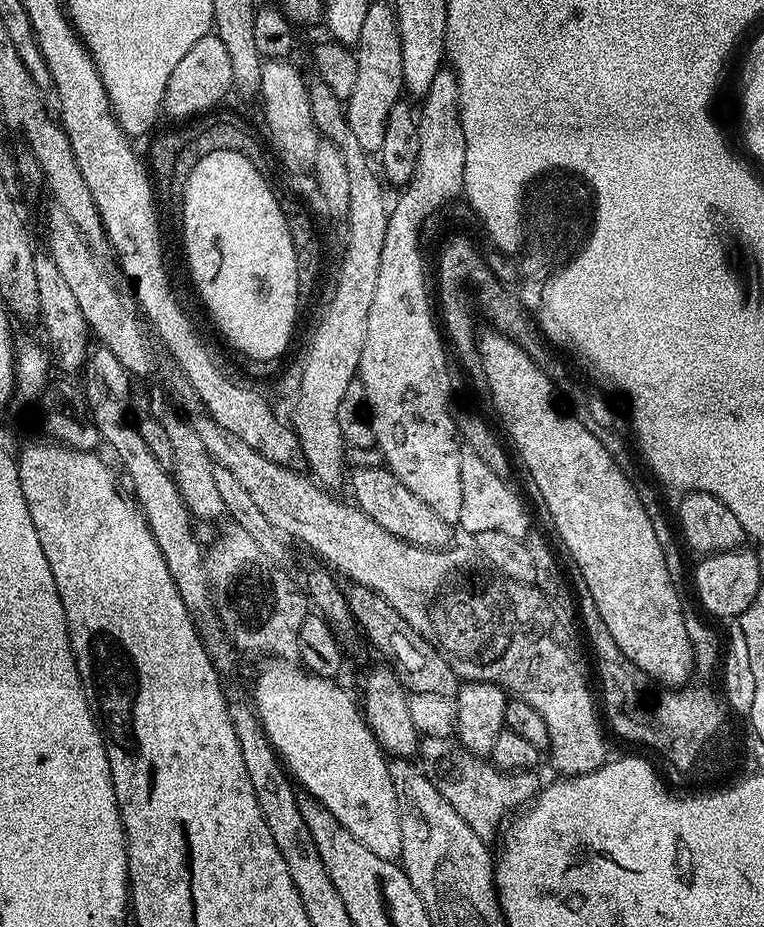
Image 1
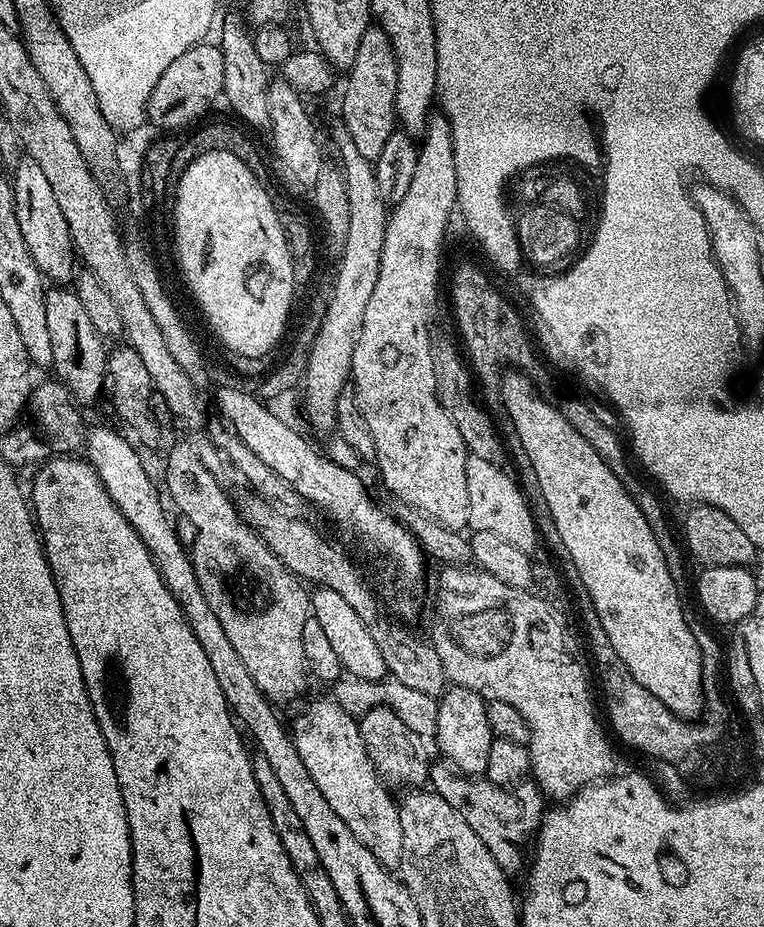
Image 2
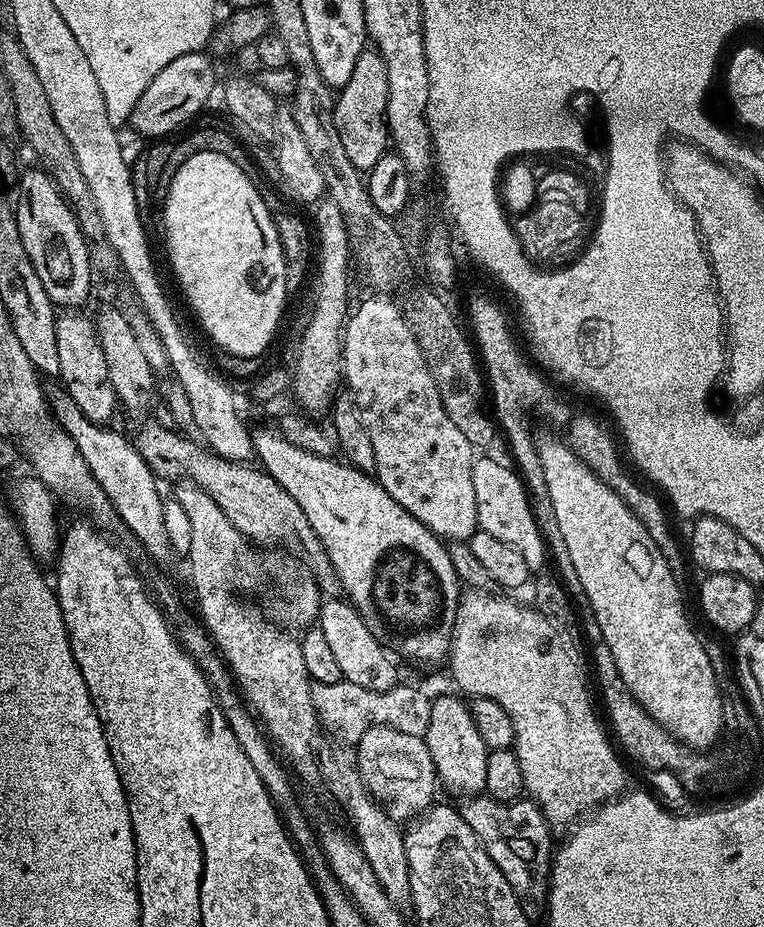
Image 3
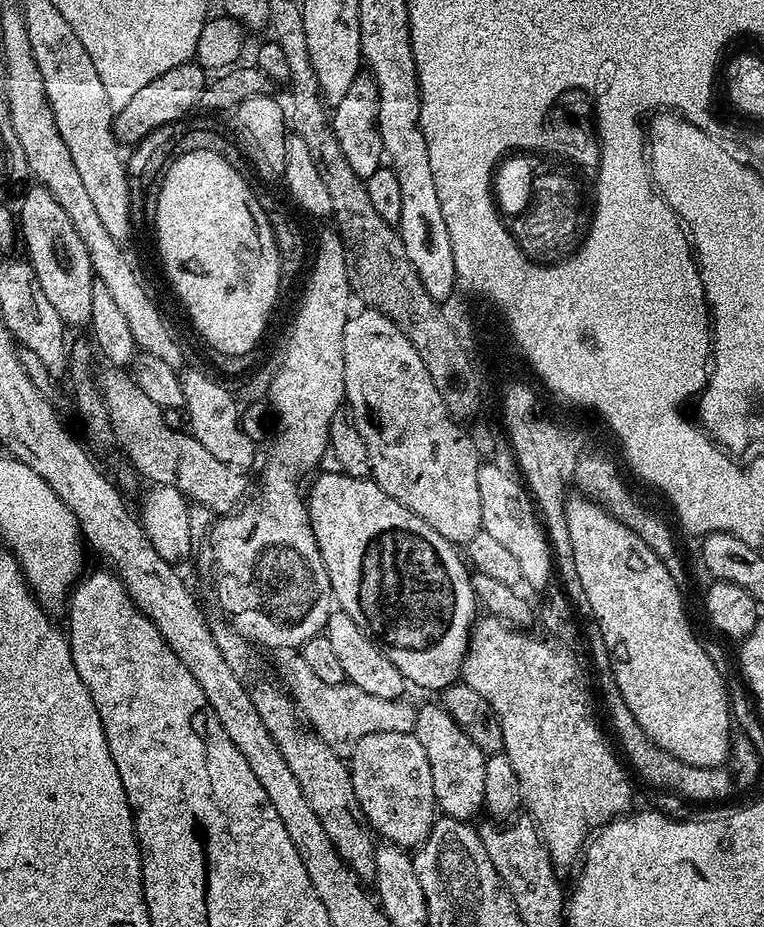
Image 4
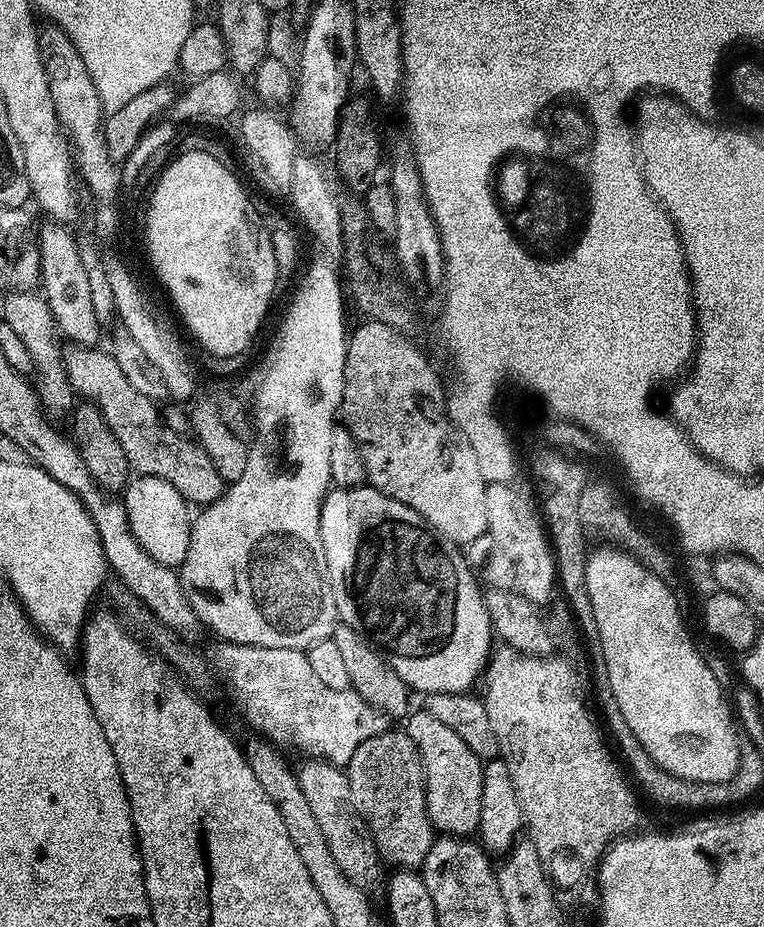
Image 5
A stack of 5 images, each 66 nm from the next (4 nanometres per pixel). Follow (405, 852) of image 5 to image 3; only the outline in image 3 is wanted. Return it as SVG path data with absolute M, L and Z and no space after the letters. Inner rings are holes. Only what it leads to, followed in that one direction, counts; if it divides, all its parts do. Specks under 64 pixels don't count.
M384 725L371 727L362 734L354 750L356 765L366 790L397 822L408 822L432 807L437 799L438 777L423 737L403 734L400 730Z

